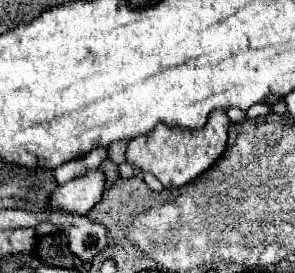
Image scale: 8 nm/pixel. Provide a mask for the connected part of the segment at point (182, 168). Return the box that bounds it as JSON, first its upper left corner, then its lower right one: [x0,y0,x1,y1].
[125,113,229,189]

